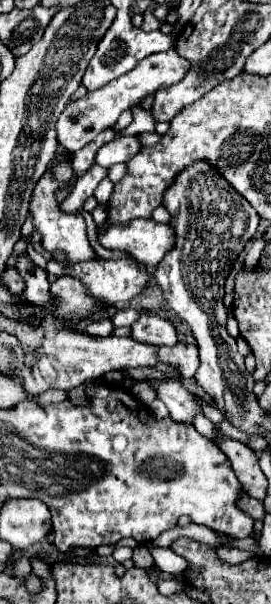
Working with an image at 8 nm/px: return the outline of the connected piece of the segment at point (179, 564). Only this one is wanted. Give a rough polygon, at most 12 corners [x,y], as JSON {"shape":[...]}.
{"shape":[[150,549],[154,565],[170,575],[182,575],[186,559],[172,549]]}

